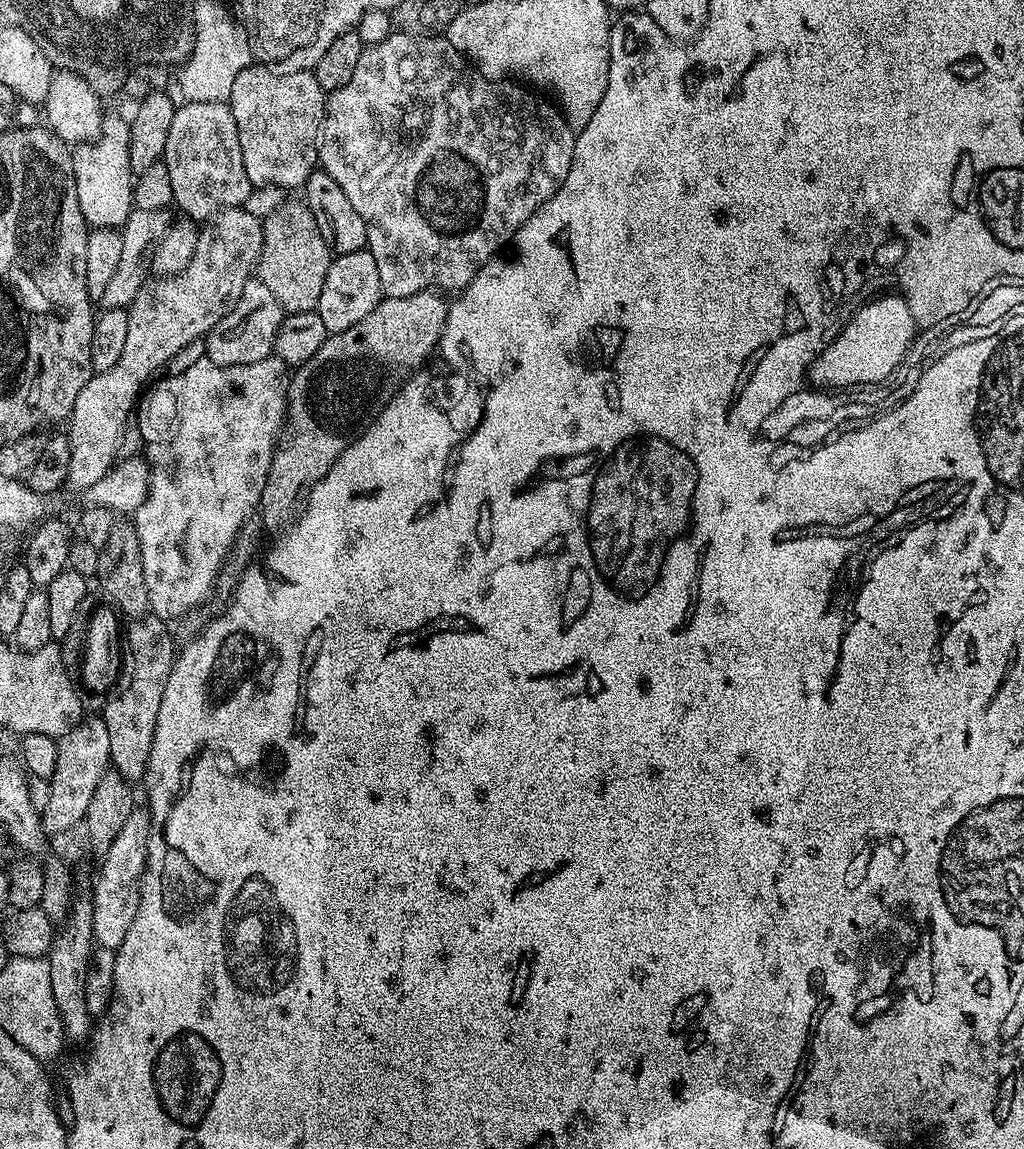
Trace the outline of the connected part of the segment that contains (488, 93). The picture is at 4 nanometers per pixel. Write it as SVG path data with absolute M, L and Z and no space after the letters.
M395 30L382 38L382 42L367 45L362 58L358 58L358 66L354 66L354 78L350 78L346 86L327 93L324 121L320 124L318 164L338 186L342 186L346 198L350 198L350 206L354 206L362 222L366 222L367 249L374 254L374 262L378 262L378 282L382 282L385 297L406 298L410 294L444 288L463 290L476 277L480 267L493 259L501 251L499 248L503 244L505 247L516 231L560 189L566 174L570 174L576 132L564 121L564 114L555 103L547 104L539 98L544 99L519 83L489 78L477 72L443 35L411 36Z

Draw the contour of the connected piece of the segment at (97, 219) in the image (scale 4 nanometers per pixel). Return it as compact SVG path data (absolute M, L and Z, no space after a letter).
M112 116L100 125L100 136L90 144L79 145L72 152L74 178L78 190L78 206L84 220L92 228L120 228L132 213L132 190L134 173L130 166L129 121L120 116Z

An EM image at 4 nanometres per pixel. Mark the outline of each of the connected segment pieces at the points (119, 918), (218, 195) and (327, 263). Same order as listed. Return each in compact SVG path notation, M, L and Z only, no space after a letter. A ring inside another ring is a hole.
M144 806L133 807L130 818L118 830L110 850L99 861L100 874L90 889L92 898L93 939L98 946L116 950L126 938L140 905L140 878L148 867L148 837L152 831L152 817Z
M184 102L177 107L174 122L170 122L170 134L166 134L166 150L162 157L166 170L170 170L170 190L172 191L172 204L180 207L185 217L197 222L207 222L219 212L227 208L238 208L244 205L246 198L250 198L253 185L250 178L246 178L246 166L242 163L242 142L238 142L238 122L234 122L234 114L230 105L222 102Z
M289 199L262 222L262 250L254 272L269 288L270 294L278 298L285 313L315 312L318 298L322 298L322 286L326 286L326 270L330 270L334 253L326 246L322 230L318 230L318 222L314 222L314 214L307 204L296 200Z

